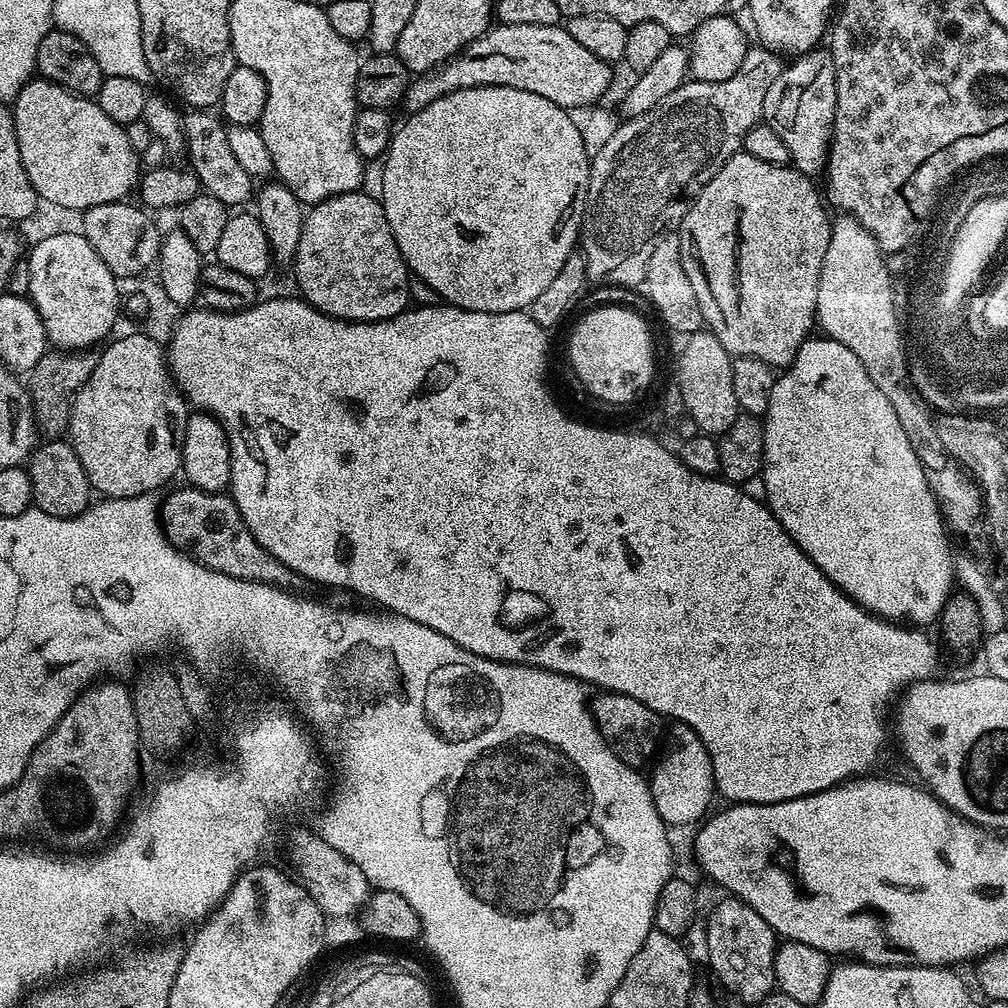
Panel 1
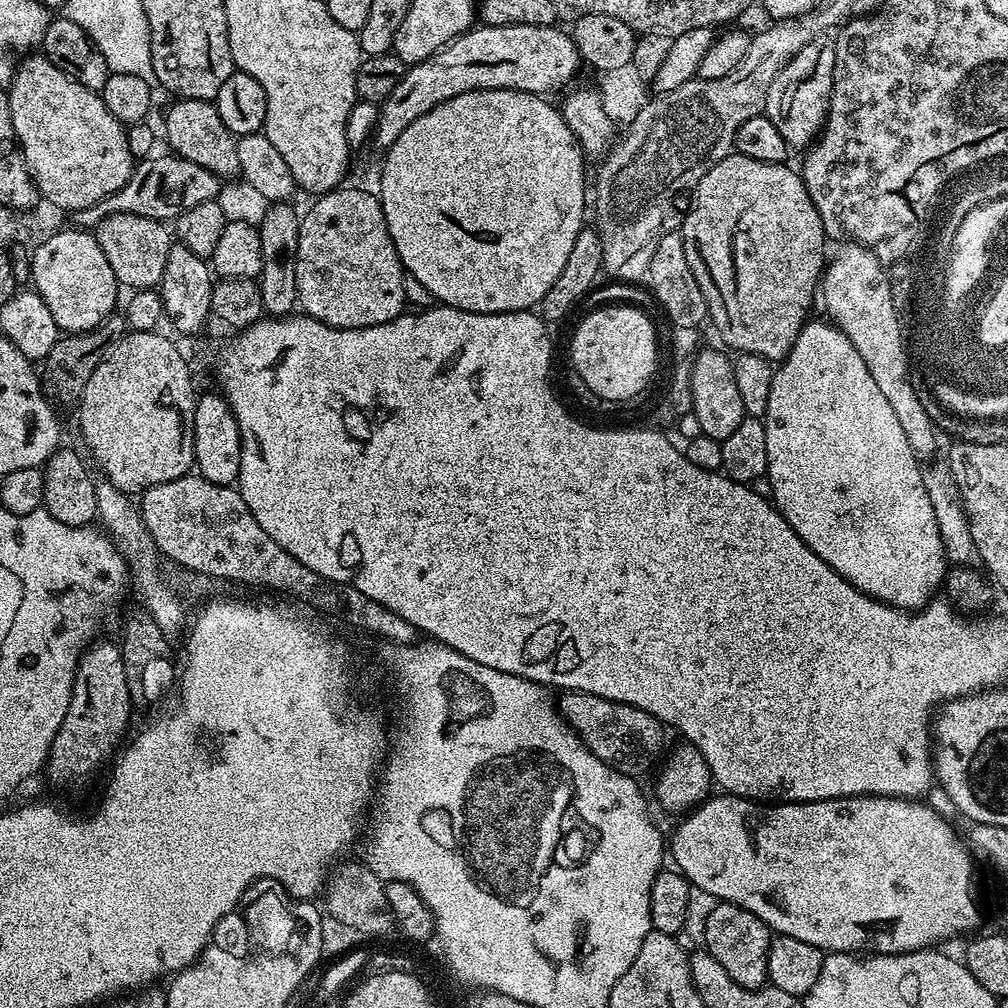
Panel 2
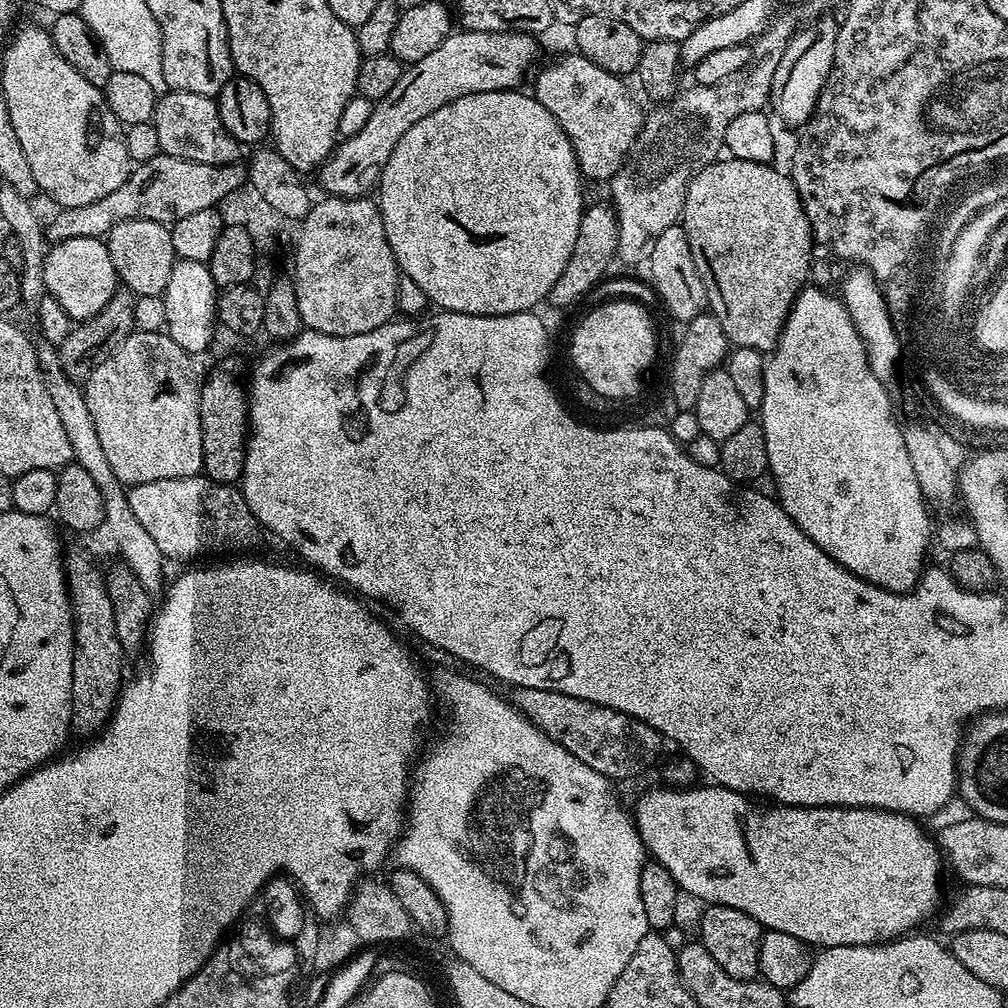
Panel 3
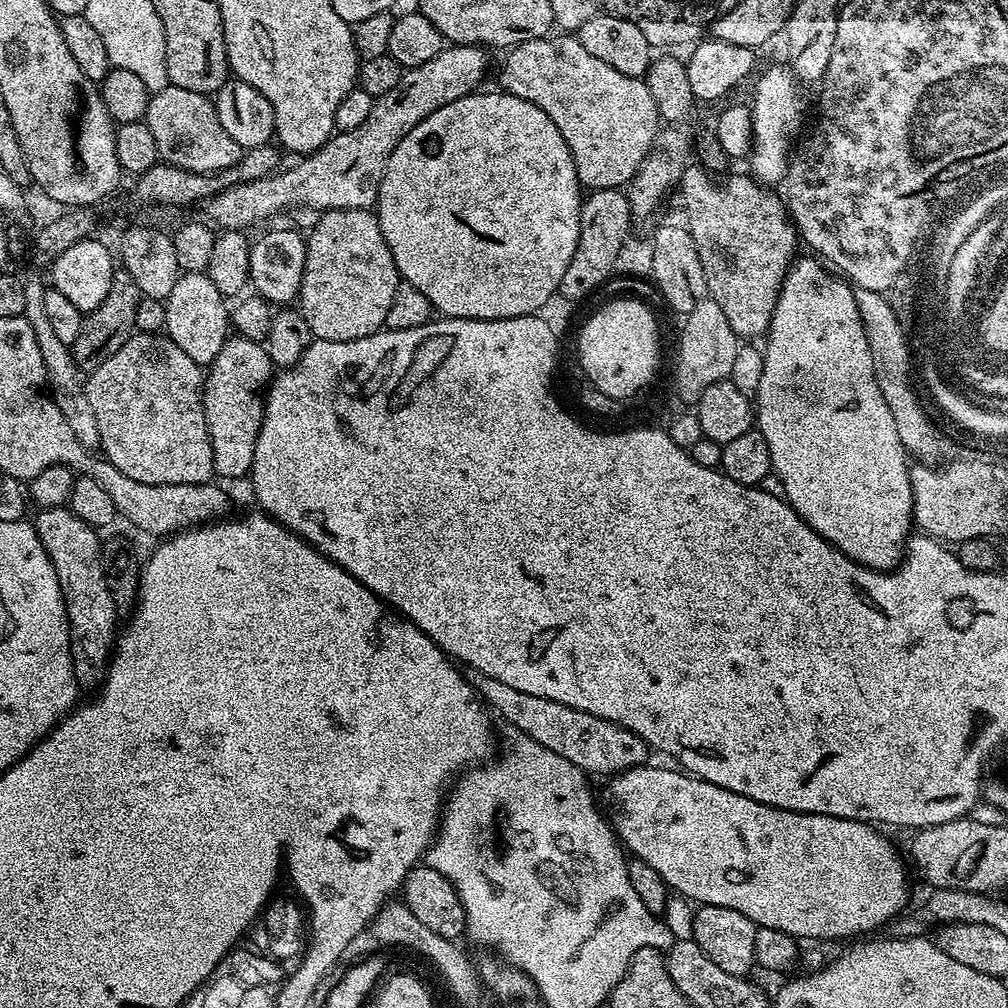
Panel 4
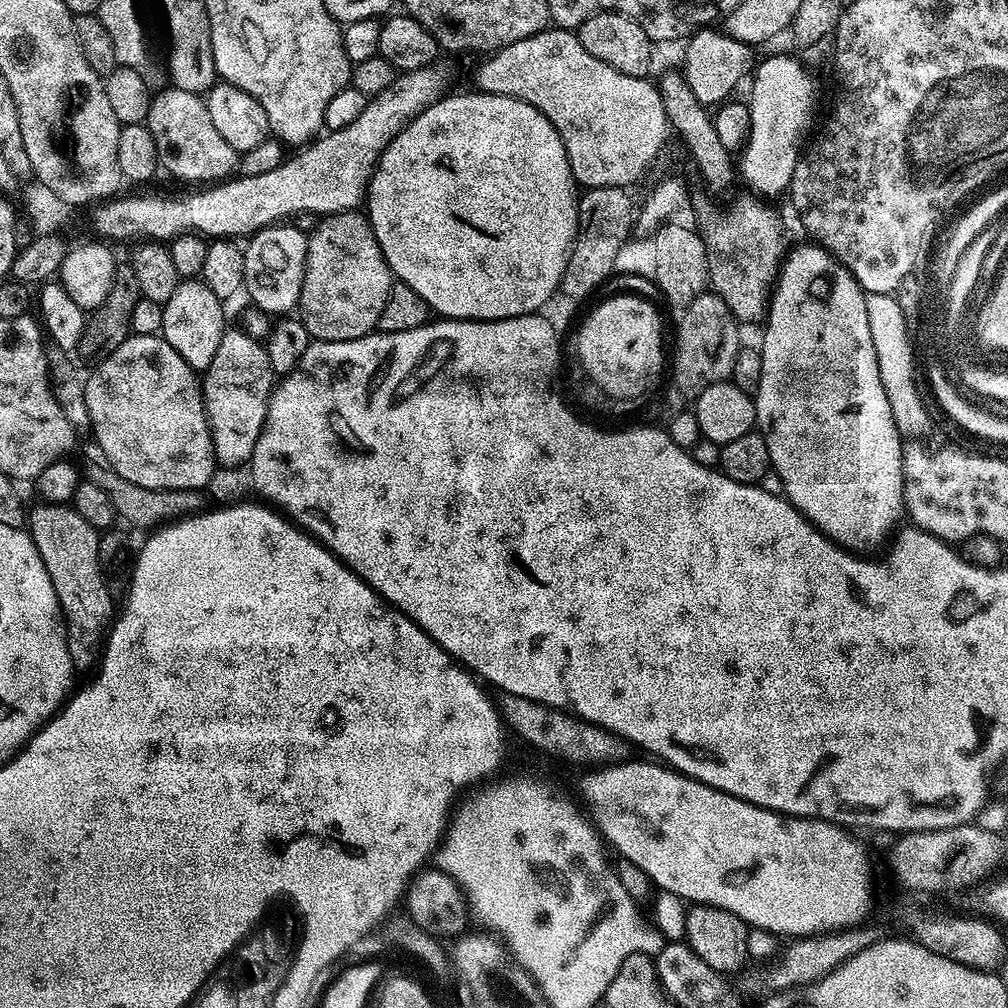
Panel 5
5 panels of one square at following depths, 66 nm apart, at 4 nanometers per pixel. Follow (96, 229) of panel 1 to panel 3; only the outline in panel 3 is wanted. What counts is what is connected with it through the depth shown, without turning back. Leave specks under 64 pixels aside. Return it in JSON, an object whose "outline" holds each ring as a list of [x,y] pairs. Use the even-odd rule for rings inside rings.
{"outline":[[[127,219],[116,223],[106,237],[110,260],[123,287],[137,296],[163,295],[170,272],[177,261],[171,229],[149,219]]]}

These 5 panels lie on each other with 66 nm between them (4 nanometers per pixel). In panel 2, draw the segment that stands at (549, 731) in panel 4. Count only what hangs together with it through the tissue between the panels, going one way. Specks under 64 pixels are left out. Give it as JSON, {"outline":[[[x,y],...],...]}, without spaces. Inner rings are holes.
{"outline":[[[567,691],[561,696],[563,697],[557,699],[556,705],[565,723],[604,764],[636,778],[639,777],[638,774],[650,769],[655,761],[655,764],[659,761],[666,730],[653,715],[629,704],[616,703],[588,692]]]}

